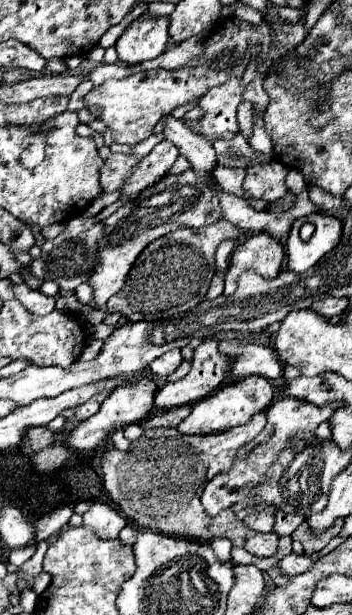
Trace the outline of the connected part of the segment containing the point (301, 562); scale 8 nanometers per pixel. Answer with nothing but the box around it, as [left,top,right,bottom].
[278,553,316,577]

